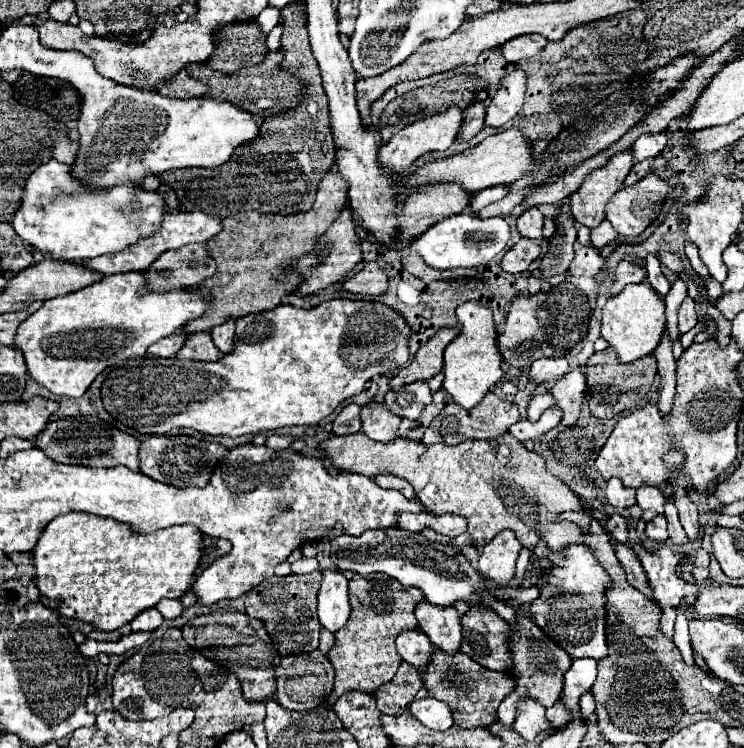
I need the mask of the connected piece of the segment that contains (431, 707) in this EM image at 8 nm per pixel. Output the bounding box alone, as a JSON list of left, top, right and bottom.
[411,698,453,730]

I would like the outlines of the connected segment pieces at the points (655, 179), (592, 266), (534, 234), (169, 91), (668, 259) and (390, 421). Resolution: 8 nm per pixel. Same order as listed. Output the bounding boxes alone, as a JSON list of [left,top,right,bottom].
[[607,174,671,236],[569,244,605,278],[517,208,543,240],[157,70,209,98],[659,252,685,274],[361,402,401,442]]

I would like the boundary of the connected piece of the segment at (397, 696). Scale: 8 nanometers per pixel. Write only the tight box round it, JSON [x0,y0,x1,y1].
[375,662,423,716]

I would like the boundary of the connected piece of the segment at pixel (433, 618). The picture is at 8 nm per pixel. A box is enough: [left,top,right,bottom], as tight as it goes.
[415,602,461,654]

